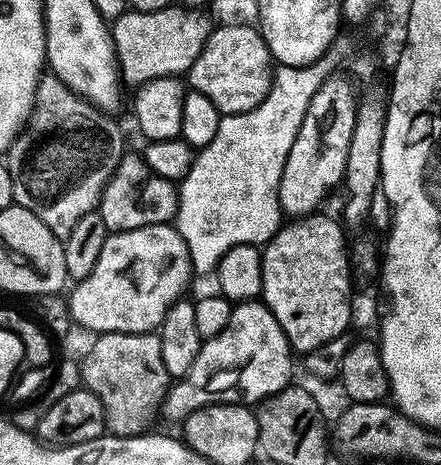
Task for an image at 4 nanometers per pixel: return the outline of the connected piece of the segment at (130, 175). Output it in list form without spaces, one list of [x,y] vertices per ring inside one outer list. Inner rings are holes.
[[[126,154],[106,182],[98,211],[109,233],[125,232],[175,221],[177,199],[178,188],[173,181],[154,174],[141,155]]]

